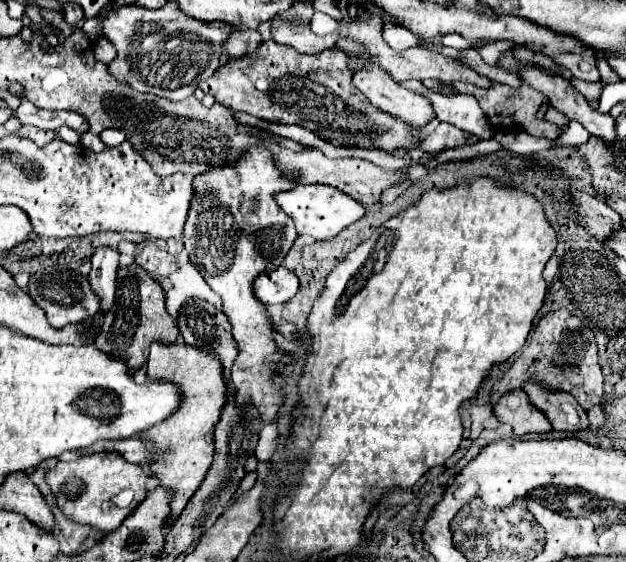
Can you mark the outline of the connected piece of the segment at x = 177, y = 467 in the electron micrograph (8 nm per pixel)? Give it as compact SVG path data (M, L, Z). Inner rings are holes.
M177 343L151 345L147 359L147 379L169 381L181 391L181 407L169 419L165 419L165 423L157 423L157 427L141 431L139 435L139 439L155 445L155 455L149 461L151 475L159 479L161 487L173 493L169 501L169 519L165 519L165 533L169 533L169 527L177 521L177 515L181 515L213 461L213 429L221 417L221 407L225 405L227 385L223 379L221 363L211 353Z

